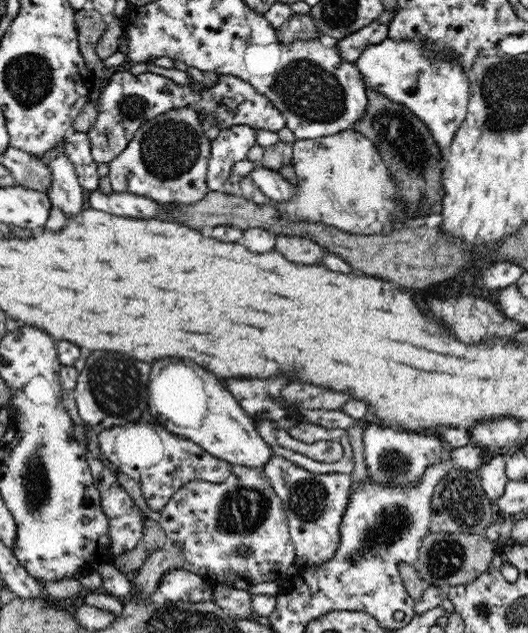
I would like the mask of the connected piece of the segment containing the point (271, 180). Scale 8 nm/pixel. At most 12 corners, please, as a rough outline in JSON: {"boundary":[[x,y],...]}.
{"boundary":[[260,166],[247,177],[273,204],[296,197],[297,186]]}

